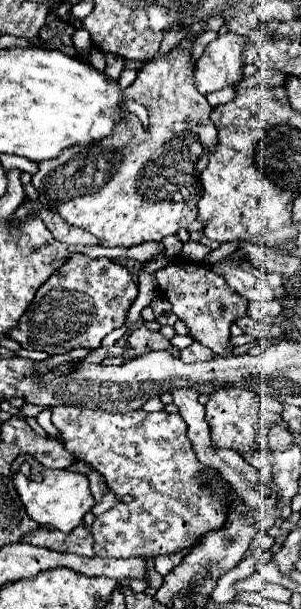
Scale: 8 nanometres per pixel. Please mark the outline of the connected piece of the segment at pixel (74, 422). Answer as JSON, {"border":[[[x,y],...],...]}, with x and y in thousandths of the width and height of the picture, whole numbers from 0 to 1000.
{"border":[[[183,668],[176,672],[176,698],[203,708],[203,727],[216,731],[216,737],[229,744],[249,747],[256,757],[276,757],[289,764],[302,764],[322,777],[336,777],[349,787],[355,787],[355,796],[362,803],[395,816],[409,819],[415,813],[435,816],[429,826],[415,823],[395,823],[389,829],[375,829],[362,839],[349,839],[342,846],[316,849],[309,856],[309,882],[316,882],[316,911],[322,915],[382,915],[382,918],[402,918],[402,915],[522,915],[522,911],[555,911],[555,908],[581,908],[581,905],[601,905],[601,901],[621,901],[635,898],[648,888],[661,888],[681,875],[694,872],[714,872],[714,869],[734,869],[754,856],[754,842],[761,842],[761,826],[748,819],[748,806],[714,806],[701,803],[674,787],[668,787],[668,773],[674,773],[674,760],[654,754],[648,741],[635,737],[635,727],[628,721],[615,718],[615,691],[601,681],[568,681],[555,675],[528,675],[528,678],[488,678],[475,672],[462,675],[435,675],[435,678],[409,678],[409,681],[375,681],[375,678],[355,678],[355,675],[329,675],[329,672],[282,672],[282,668]]]}

